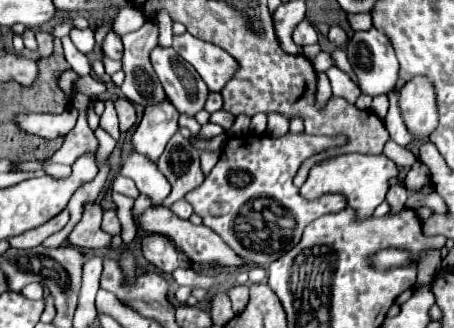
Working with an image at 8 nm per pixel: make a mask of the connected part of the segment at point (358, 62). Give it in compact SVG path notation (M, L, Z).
M379 30L353 32L347 42L347 58L359 80L361 94L375 98L379 94L389 94L395 88L399 62L387 36Z

